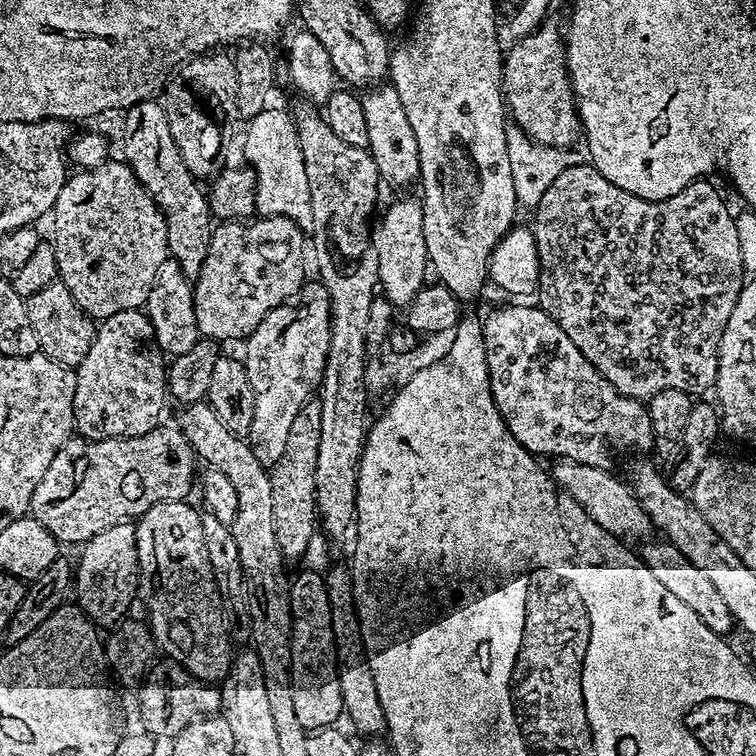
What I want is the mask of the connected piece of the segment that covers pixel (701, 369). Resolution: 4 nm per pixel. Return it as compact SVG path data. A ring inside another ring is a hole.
M585 162L580 165L572 165L568 169L562 171L554 182L550 183L550 188L542 194L540 201L536 202L534 211L532 213L532 221L530 227L532 230L532 237L536 243L536 254L540 264L540 273L536 278L536 290L534 293L535 299L538 298L538 307L546 314L550 314L550 318L554 318L554 322L558 322L558 326L562 326L562 330L566 332L566 338L570 338L570 342L574 342L574 346L578 348L588 359L592 365L598 370L598 374L602 374L602 378L606 378L606 382L610 382L610 386L614 386L622 394L627 396L635 396L637 398L649 398L660 390L674 390L684 391L689 394L696 394L703 388L711 389L716 381L716 353L720 347L720 335L724 332L726 322L730 318L730 314L734 310L734 302L738 302L738 294L742 287L742 277L745 275L746 269L742 262L742 250L738 246L738 230L736 229L736 216L733 213L728 213L728 208L724 205L722 197L716 193L716 188L712 184L707 184L707 179L701 178L692 181L692 183L685 185L684 188L678 190L678 194L674 194L670 198L662 198L661 200L643 200L634 194L630 194L626 190L622 190L618 186L614 186L614 182L606 182L604 175L598 169L592 167L591 163Z

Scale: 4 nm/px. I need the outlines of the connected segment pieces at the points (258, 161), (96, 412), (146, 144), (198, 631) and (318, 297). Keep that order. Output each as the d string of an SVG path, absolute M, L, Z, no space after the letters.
M269 106L254 114L247 121L248 129L244 132L244 156L247 167L256 173L256 212L260 216L285 216L299 226L311 225L310 182L306 182L306 162L296 133L296 122L287 111Z
M139 308L118 310L96 324L94 342L74 369L74 428L85 440L119 440L126 436L141 436L154 430L161 423L160 411L166 401L166 357L155 344L154 326L148 320L147 311Z
M149 98L134 106L123 109L120 120L120 152L125 164L129 164L142 186L150 194L150 198L159 206L166 222L166 238L168 254L171 259L182 266L182 274L194 278L202 270L202 262L206 260L206 250L212 237L214 217L208 206L205 189L200 189L197 177L186 170L186 162L182 162L182 154L178 154L178 146L174 146L174 137L170 134L170 125L166 122L166 110L159 99Z
M167 500L150 506L135 521L138 562L142 600L148 607L147 627L155 643L165 652L167 659L180 664L187 672L199 680L220 682L232 671L234 644L230 639L230 628L226 623L226 608L216 588L214 574L210 570L210 558L206 558L206 545L203 542L201 513L195 512L184 500Z
M308 282L295 296L270 310L258 322L258 330L246 338L242 359L246 378L250 378L254 390L254 422L250 422L246 439L248 449L266 469L272 469L274 462L282 458L295 415L306 401L313 399L323 381L331 333L332 303L328 292L323 284Z

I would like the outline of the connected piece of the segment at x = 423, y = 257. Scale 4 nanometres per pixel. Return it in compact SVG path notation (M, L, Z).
M417 197L394 201L383 214L378 229L371 231L370 246L375 250L377 281L379 287L382 286L383 297L389 299L393 307L407 307L428 275L423 203Z

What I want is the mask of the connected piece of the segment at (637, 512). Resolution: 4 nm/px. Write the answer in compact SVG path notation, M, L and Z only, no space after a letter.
M573 460L555 461L550 475L561 491L574 498L592 521L598 522L603 529L617 538L628 536L645 537L651 531L649 516L632 495L631 487L624 481L618 480L608 468L586 466L585 463L576 463Z

